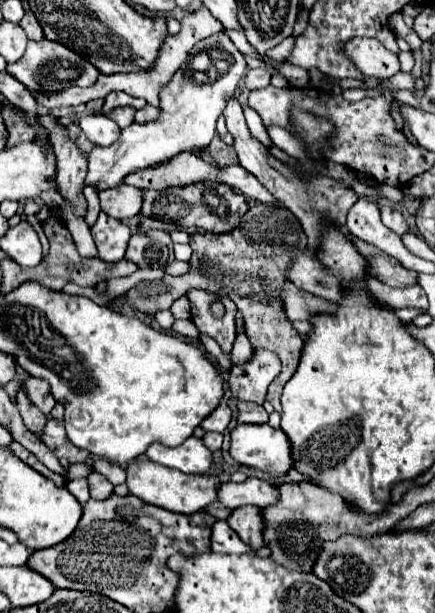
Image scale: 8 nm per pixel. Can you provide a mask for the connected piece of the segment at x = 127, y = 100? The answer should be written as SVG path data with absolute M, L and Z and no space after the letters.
M111 92L111 94L107 94L105 106L103 106L101 112L107 112L107 110L117 108L117 106L131 106L135 110L141 110L143 106L147 106L147 102L143 98L137 98L137 96L125 94L125 92Z

